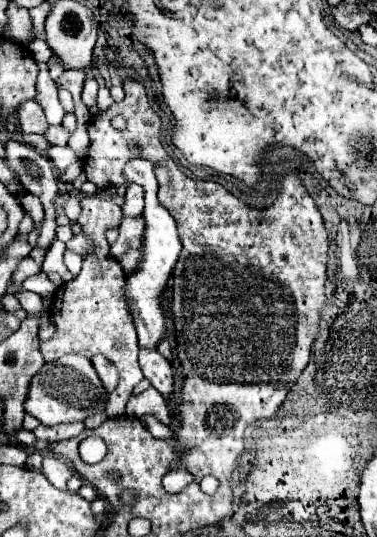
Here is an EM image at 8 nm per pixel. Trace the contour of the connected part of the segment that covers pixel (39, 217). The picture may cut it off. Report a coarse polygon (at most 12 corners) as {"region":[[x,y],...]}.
{"region":[[22,197],[22,207],[36,223],[44,221],[44,209],[38,197]]}

